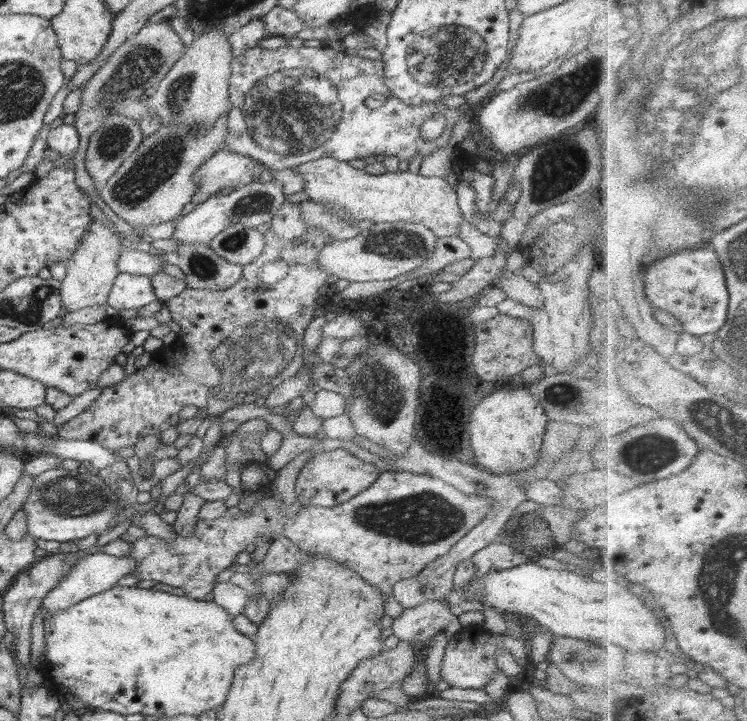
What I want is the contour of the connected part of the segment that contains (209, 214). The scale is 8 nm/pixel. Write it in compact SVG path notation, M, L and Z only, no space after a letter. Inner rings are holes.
M252 181L250 184L242 186L234 190L228 196L215 196L212 195L208 200L198 203L196 208L189 213L186 213L183 217L179 218L171 238L177 242L177 246L184 246L185 244L209 244L209 242L217 235L220 231L226 230L233 224L242 223L244 226L260 226L268 222L277 210L282 206L282 203L286 202L286 195L284 195L283 185L276 181Z

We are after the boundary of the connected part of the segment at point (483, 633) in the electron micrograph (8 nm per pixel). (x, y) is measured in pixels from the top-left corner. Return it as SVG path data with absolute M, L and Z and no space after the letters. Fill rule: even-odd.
M482 625L462 627L445 646L441 662L441 679L452 688L484 689L494 680L499 671L494 663L496 650L498 648L516 650L516 646L518 646L518 640L514 636L492 634Z

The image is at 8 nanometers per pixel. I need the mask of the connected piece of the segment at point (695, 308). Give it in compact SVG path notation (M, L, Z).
M710 245L681 250L656 262L646 272L645 287L648 298L662 310L677 316L684 323L685 332L690 334L718 334L730 318L731 290L727 270L716 249Z

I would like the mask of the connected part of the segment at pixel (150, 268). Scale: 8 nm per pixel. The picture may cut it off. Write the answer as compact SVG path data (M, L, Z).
M134 247L126 248L120 253L117 267L121 273L149 277L163 271L164 263L166 262L159 257L158 253L149 250L147 247Z

